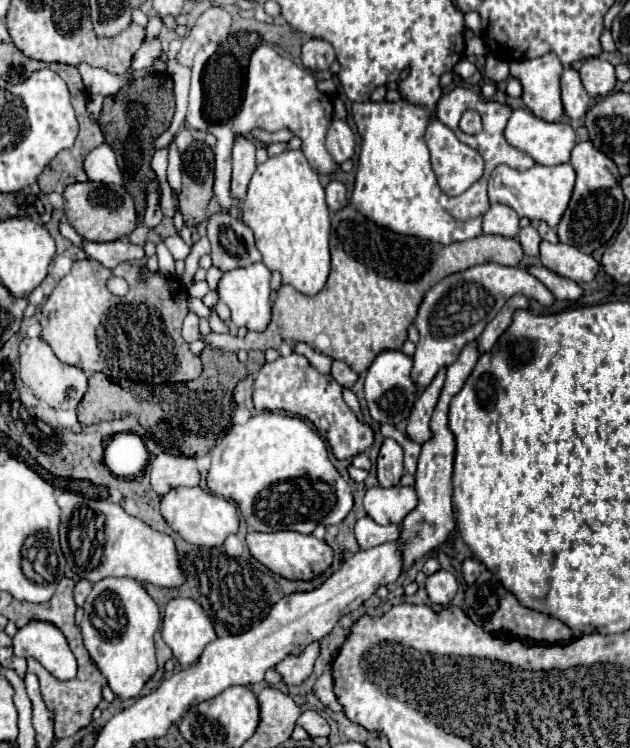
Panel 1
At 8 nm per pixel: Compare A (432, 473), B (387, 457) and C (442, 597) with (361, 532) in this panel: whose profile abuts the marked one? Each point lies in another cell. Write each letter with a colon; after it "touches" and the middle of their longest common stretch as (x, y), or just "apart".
A: touches (399, 533)
B: apart
C: apart

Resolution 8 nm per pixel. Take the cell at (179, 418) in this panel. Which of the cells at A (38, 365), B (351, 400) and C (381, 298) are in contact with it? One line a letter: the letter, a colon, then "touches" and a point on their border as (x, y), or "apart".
A: touches (86, 392)
B: apart
C: touches (219, 349)

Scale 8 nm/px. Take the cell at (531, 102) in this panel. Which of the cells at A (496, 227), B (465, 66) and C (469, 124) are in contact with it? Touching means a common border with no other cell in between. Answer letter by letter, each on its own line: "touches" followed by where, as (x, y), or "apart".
A: apart
B: apart
C: apart

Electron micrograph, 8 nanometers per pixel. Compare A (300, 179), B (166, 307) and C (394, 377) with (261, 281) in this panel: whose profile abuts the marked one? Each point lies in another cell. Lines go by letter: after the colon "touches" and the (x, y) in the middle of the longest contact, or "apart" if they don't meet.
A: touches (266, 266)
B: apart
C: apart

